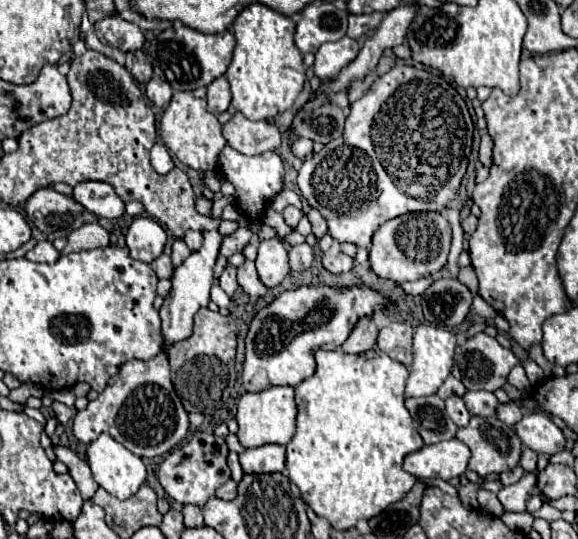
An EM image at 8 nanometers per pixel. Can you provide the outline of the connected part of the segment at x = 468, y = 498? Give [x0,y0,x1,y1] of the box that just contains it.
[460,478,486,510]

